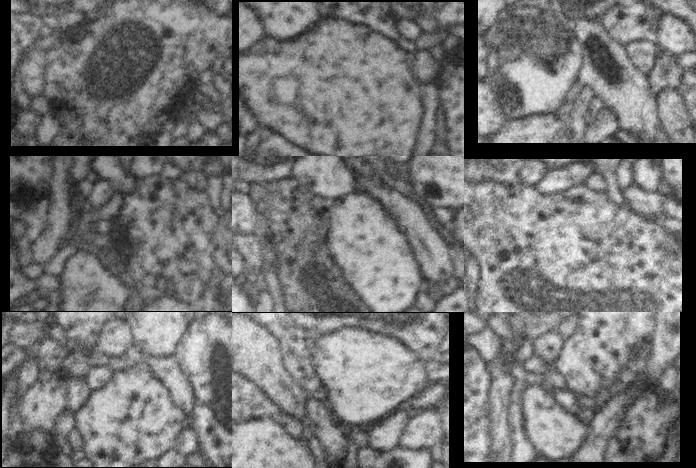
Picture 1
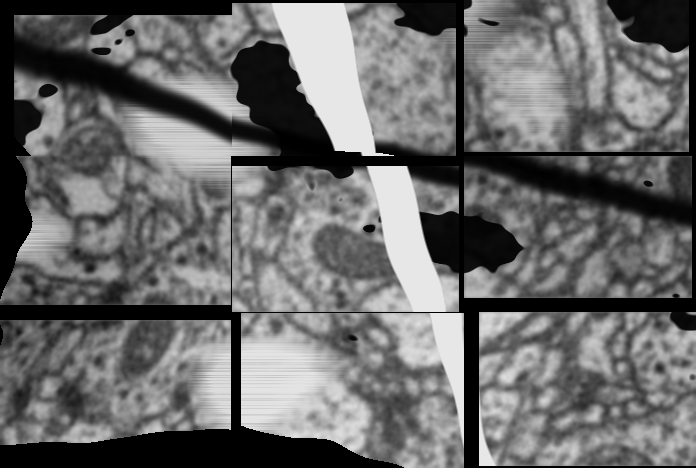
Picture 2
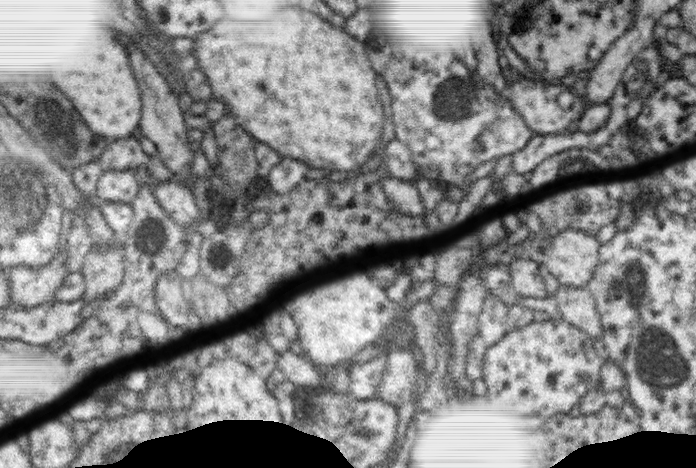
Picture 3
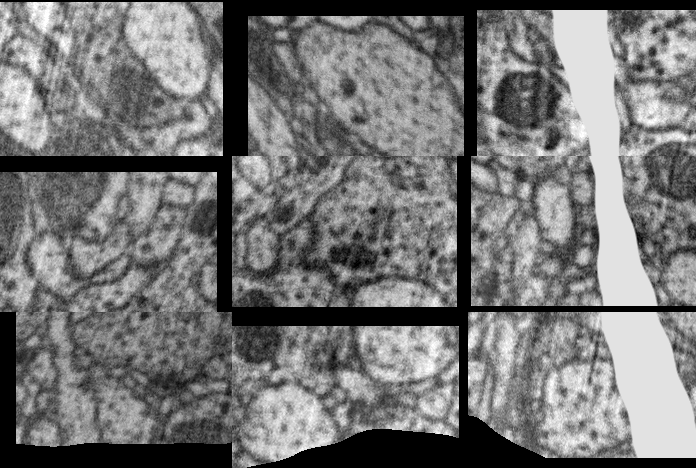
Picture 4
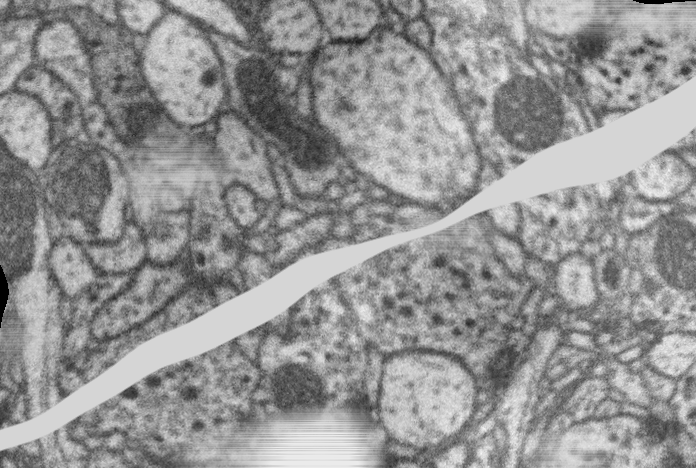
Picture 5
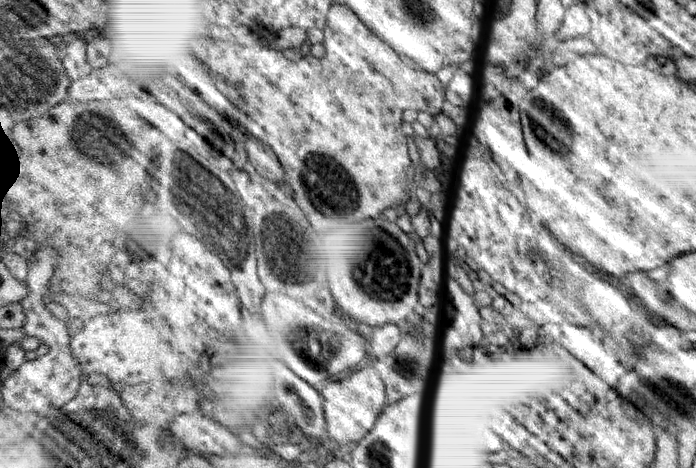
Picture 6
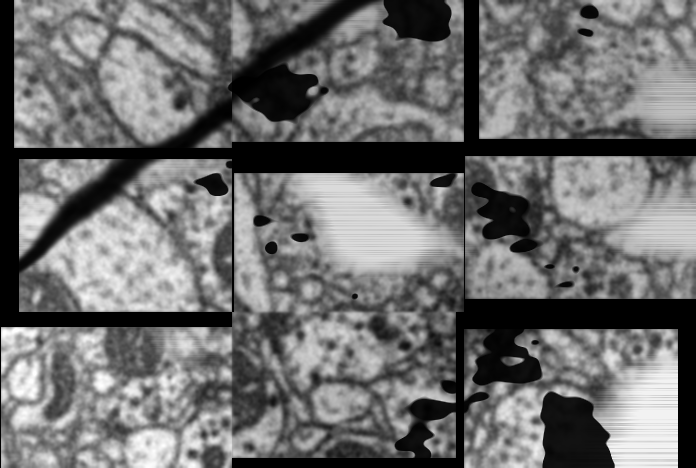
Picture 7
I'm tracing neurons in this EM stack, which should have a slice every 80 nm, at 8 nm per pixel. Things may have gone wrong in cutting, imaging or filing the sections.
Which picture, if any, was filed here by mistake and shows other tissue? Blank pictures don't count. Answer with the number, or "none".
6

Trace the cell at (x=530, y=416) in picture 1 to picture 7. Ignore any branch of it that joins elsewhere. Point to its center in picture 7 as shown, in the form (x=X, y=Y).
(x=335, y=403)

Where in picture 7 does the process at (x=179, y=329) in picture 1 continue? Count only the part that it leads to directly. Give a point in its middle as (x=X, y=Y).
(x=150, y=451)

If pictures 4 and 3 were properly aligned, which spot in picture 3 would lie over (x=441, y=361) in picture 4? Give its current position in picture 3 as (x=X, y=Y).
(x=368, y=327)

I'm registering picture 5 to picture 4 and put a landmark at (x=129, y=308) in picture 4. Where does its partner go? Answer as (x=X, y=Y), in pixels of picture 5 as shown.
(x=149, y=325)

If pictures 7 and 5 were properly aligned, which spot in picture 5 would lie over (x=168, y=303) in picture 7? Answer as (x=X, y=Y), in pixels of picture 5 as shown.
(x=449, y=163)

